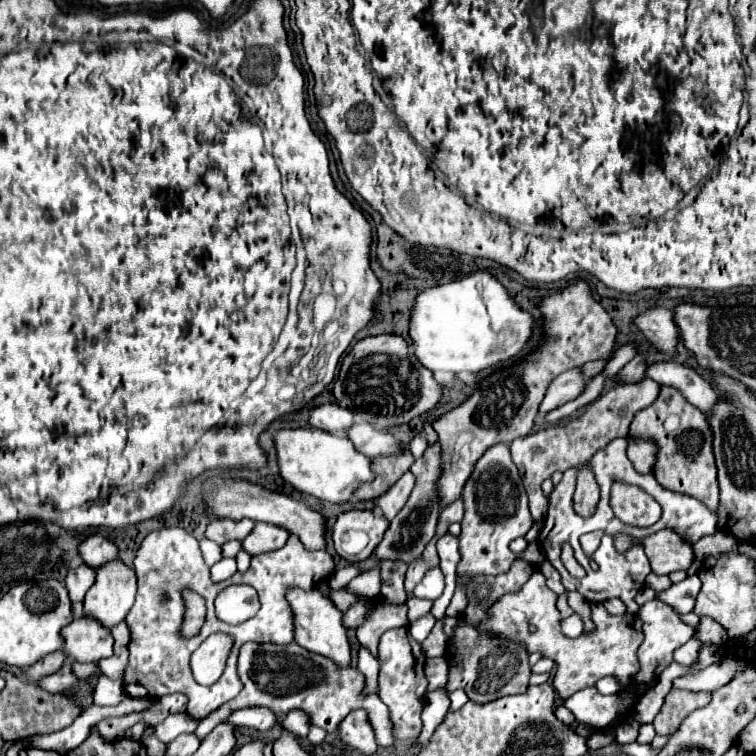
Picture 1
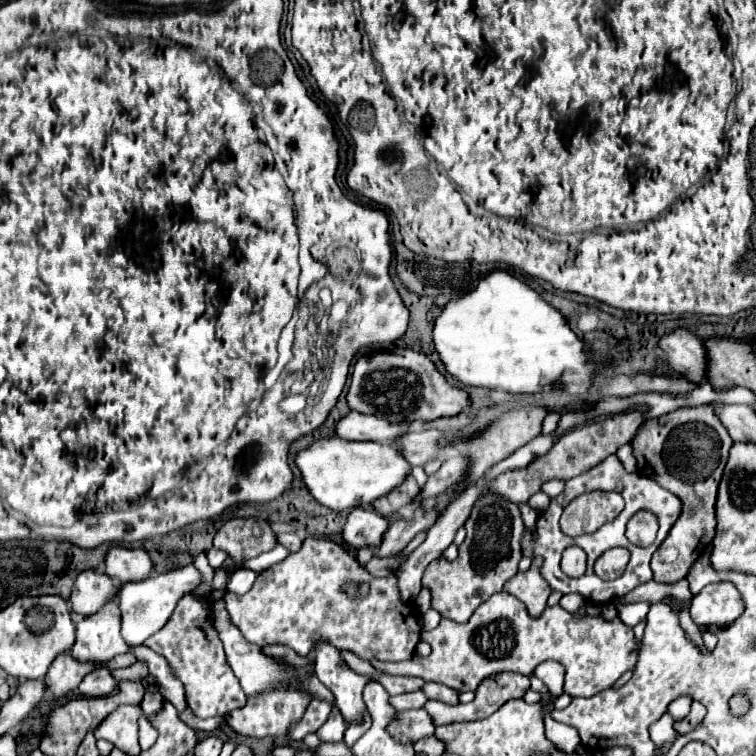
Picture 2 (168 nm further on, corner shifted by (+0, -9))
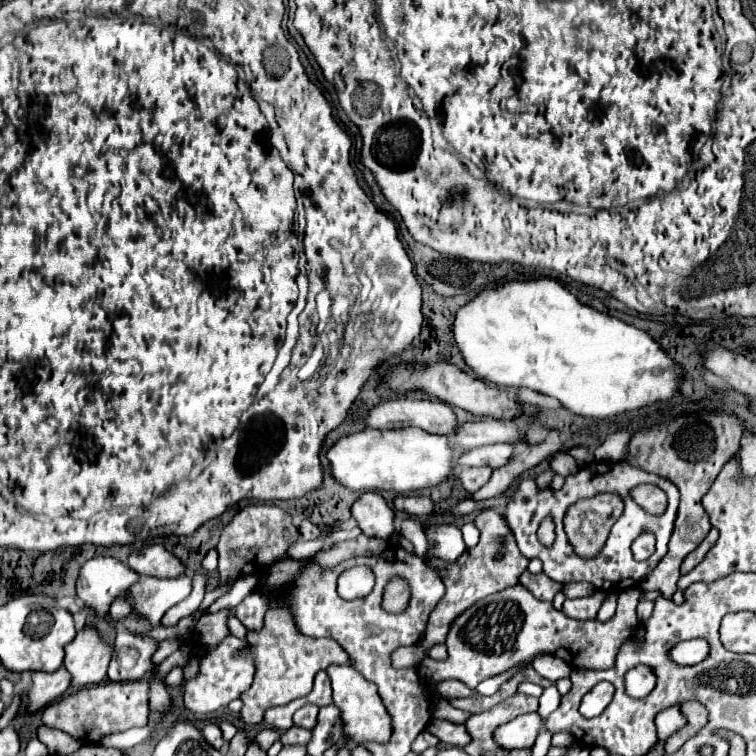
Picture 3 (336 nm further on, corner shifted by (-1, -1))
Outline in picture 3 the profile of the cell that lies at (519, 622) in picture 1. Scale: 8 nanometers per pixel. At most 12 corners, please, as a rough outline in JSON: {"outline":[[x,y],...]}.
{"outline":[[521,584],[467,608],[425,658],[427,682],[481,680],[537,654],[613,668],[639,588],[607,620],[573,620]]}

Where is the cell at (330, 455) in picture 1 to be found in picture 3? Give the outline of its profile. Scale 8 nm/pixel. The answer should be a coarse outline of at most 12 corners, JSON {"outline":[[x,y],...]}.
{"outline":[[361,430],[329,450],[349,490],[413,494],[453,474],[447,436]]}

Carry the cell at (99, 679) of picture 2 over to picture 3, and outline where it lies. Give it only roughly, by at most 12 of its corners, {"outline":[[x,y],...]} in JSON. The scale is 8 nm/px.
{"outline":[[119,630],[107,678],[149,676],[155,640]]}

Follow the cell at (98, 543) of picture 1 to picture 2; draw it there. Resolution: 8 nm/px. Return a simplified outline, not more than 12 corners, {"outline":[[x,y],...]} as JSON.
{"outline":[[110,548],[106,574],[116,582],[146,580],[154,564],[144,550]]}

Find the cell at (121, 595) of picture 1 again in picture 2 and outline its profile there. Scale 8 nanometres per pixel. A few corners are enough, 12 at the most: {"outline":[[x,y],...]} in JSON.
{"outline":[[114,600],[76,626],[72,658],[104,664],[136,648],[120,636]]}

